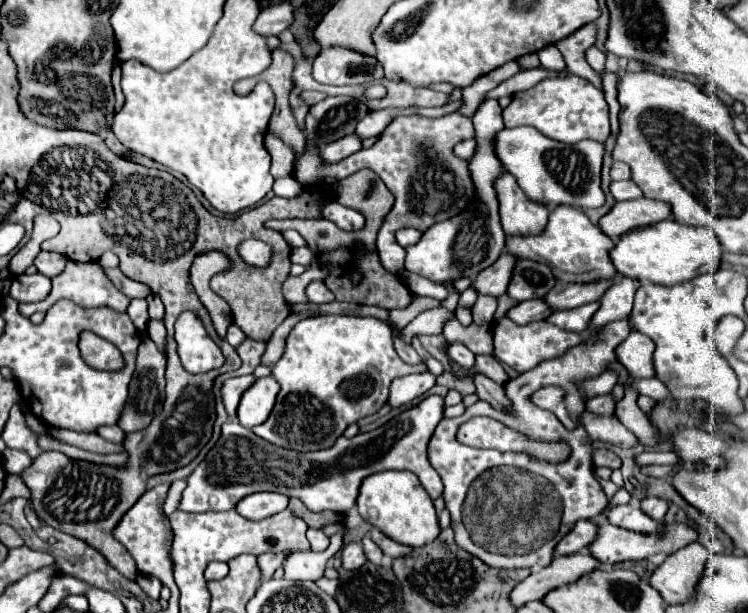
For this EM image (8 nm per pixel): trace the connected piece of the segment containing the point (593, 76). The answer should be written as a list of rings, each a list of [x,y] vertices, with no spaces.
[[[587,24],[583,28],[579,28],[577,32],[573,32],[571,36],[563,38],[561,42],[557,42],[555,46],[561,50],[567,68],[571,70],[571,74],[577,74],[585,80],[589,80],[597,90],[603,90],[603,76],[597,74],[587,62],[583,52],[587,48],[591,48],[595,42],[595,24]]]

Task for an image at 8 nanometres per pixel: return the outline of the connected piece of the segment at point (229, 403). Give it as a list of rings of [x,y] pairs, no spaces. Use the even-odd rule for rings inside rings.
[[[239,376],[239,378],[229,378],[229,382],[223,382],[221,386],[221,398],[225,412],[229,414],[231,420],[237,418],[237,406],[243,396],[243,392],[249,388],[249,384],[255,382],[255,376]]]

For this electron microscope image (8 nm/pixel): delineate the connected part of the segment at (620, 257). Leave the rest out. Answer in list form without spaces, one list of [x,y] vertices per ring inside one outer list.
[[[671,220],[623,234],[609,256],[611,256],[615,270],[621,276],[639,280],[639,282],[661,284],[661,286],[683,284],[701,274],[715,272],[721,260],[719,244],[711,230],[691,228],[685,224],[671,222]]]

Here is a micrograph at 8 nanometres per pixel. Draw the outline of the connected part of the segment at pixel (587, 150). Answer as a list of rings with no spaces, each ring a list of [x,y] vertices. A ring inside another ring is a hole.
[[[531,126],[503,128],[495,136],[495,154],[503,168],[517,178],[521,190],[535,202],[549,208],[569,204],[575,208],[599,208],[605,202],[601,190],[601,156],[603,144],[583,140],[579,144],[563,144],[543,136]]]

